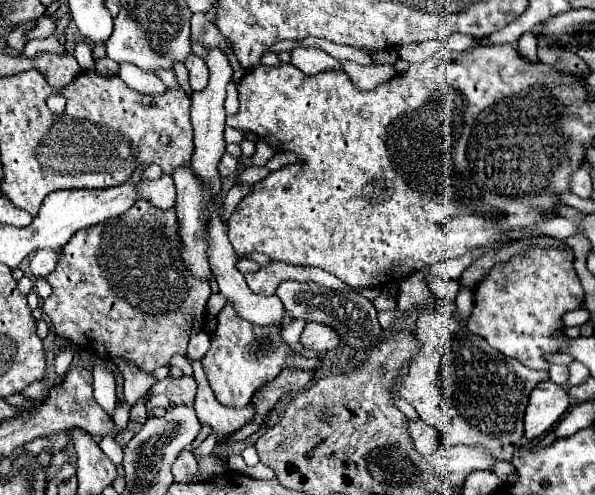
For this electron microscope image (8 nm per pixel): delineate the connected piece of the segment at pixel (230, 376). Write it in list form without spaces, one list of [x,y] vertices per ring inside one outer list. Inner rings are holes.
[[[228,301],[218,315],[218,329],[212,335],[212,347],[202,359],[204,373],[212,385],[214,397],[226,407],[244,407],[252,401],[252,395],[266,385],[268,381],[276,379],[278,373],[286,367],[294,369],[318,369],[322,359],[320,357],[302,357],[290,349],[288,343],[282,341],[280,335],[282,327],[258,327],[246,319],[242,319],[234,305]]]

